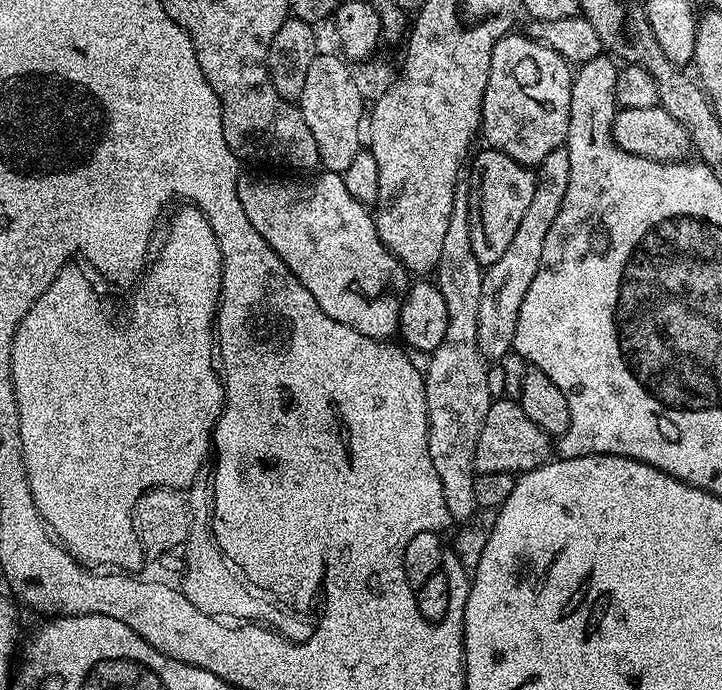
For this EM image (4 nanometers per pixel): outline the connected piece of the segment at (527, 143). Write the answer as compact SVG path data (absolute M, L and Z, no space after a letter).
M509 34L503 36L502 39L496 43L494 50L490 54L490 78L486 82L486 94L480 107L482 136L488 139L487 143L491 145L491 147L497 148L502 154L510 154L510 158L514 158L519 164L539 166L546 158L546 154L550 154L555 148L561 147L568 139L568 123L570 122L570 110L572 109L572 78L574 68L573 65L562 58L562 54L550 50L550 46L539 44L537 40L530 39L526 34L516 35L517 34Z

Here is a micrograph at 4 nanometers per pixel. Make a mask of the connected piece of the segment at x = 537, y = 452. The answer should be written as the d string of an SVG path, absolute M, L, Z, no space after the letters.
M493 399L490 410L486 410L486 422L474 450L473 469L481 472L526 473L542 468L554 456L553 437L547 436L541 428L534 426L515 399Z

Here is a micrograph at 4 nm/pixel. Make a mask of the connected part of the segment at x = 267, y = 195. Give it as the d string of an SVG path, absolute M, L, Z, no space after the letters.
M248 170L241 171L238 178L238 202L250 218L250 226L266 238L266 242L286 262L286 266L314 294L314 302L322 306L330 318L348 324L375 340L387 341L397 335L400 327L400 301L408 291L410 273L396 255L380 240L376 222L369 205L358 202L346 190L343 175L338 172L321 171L320 176L303 184L300 180L287 180L287 175L255 176Z

